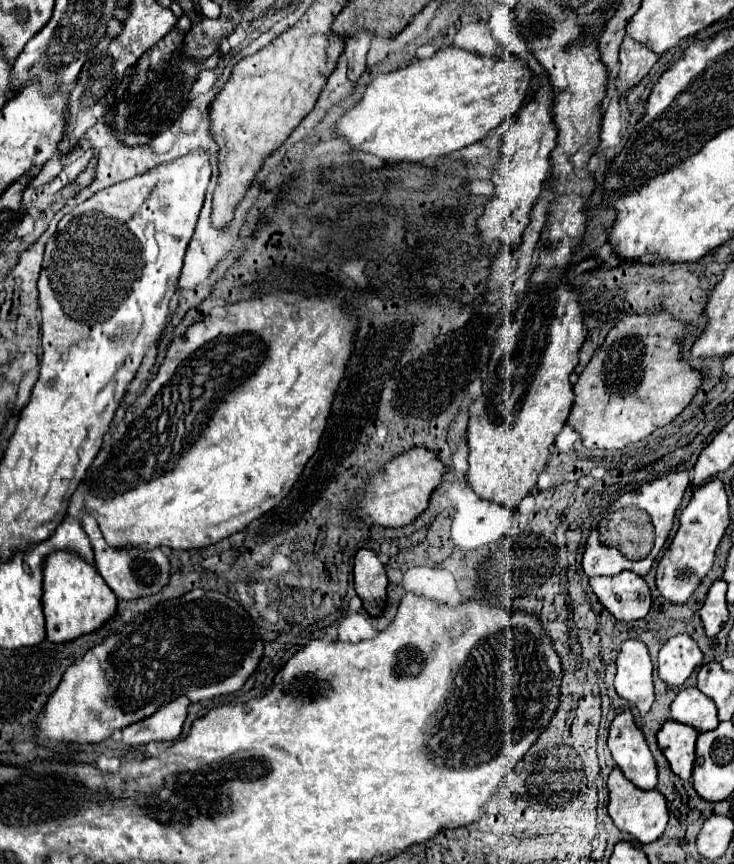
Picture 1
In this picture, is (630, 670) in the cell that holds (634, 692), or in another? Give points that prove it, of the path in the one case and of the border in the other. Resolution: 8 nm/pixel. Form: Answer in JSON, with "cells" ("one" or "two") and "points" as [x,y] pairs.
{"cells":"one","points":[[631,681]]}

